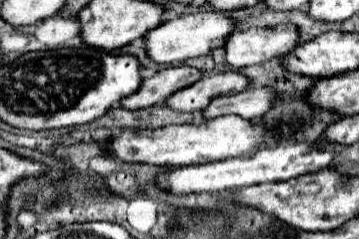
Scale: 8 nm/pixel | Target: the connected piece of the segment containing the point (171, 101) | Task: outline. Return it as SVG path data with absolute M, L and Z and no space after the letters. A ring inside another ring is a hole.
M237 71L211 73L197 83L175 91L165 99L165 105L175 111L199 111L209 105L211 99L221 95L231 95L247 89L247 77Z

